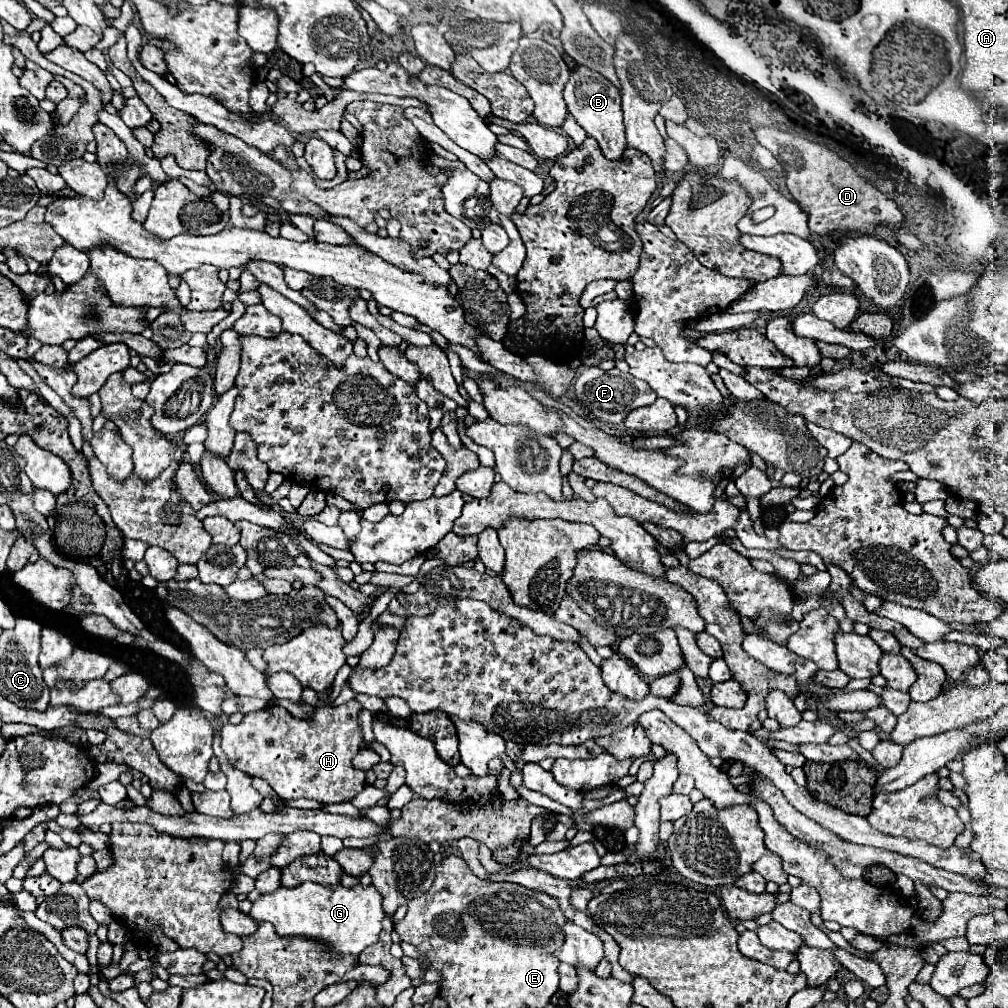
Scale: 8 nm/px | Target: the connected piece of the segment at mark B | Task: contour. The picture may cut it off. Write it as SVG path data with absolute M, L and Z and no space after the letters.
M579 66L571 72L569 82L565 84L565 102L569 114L577 120L577 124L587 132L587 136L595 138L603 150L603 156L609 160L617 160L623 156L627 148L625 130L623 130L623 112L621 112L621 94L619 90L601 74Z

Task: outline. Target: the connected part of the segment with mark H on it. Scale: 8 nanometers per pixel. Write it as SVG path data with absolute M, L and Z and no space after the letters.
M349 700L339 706L319 706L309 720L293 718L285 708L271 706L259 712L245 714L245 718L239 724L225 724L221 728L221 748L225 750L229 762L249 774L249 776L261 776L265 778L271 788L279 794L279 798L285 800L297 800L297 798L311 798L321 804L331 802L349 802L353 800L363 788L365 788L365 772L351 766L353 756L357 750L361 750L363 736L357 724L357 714L363 710L361 704L355 700Z

